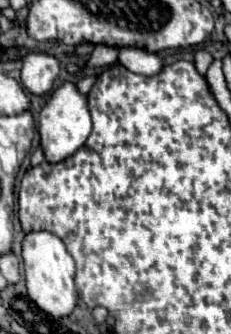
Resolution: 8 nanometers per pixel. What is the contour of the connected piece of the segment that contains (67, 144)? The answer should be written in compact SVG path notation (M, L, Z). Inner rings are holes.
M64 83L62 87L58 87L46 107L40 111L40 119L38 119L40 127L40 147L44 151L44 157L48 163L60 163L66 161L68 157L72 157L88 139L90 131L92 131L92 121L90 121L90 113L88 113L88 97L78 93L78 89L72 83Z

